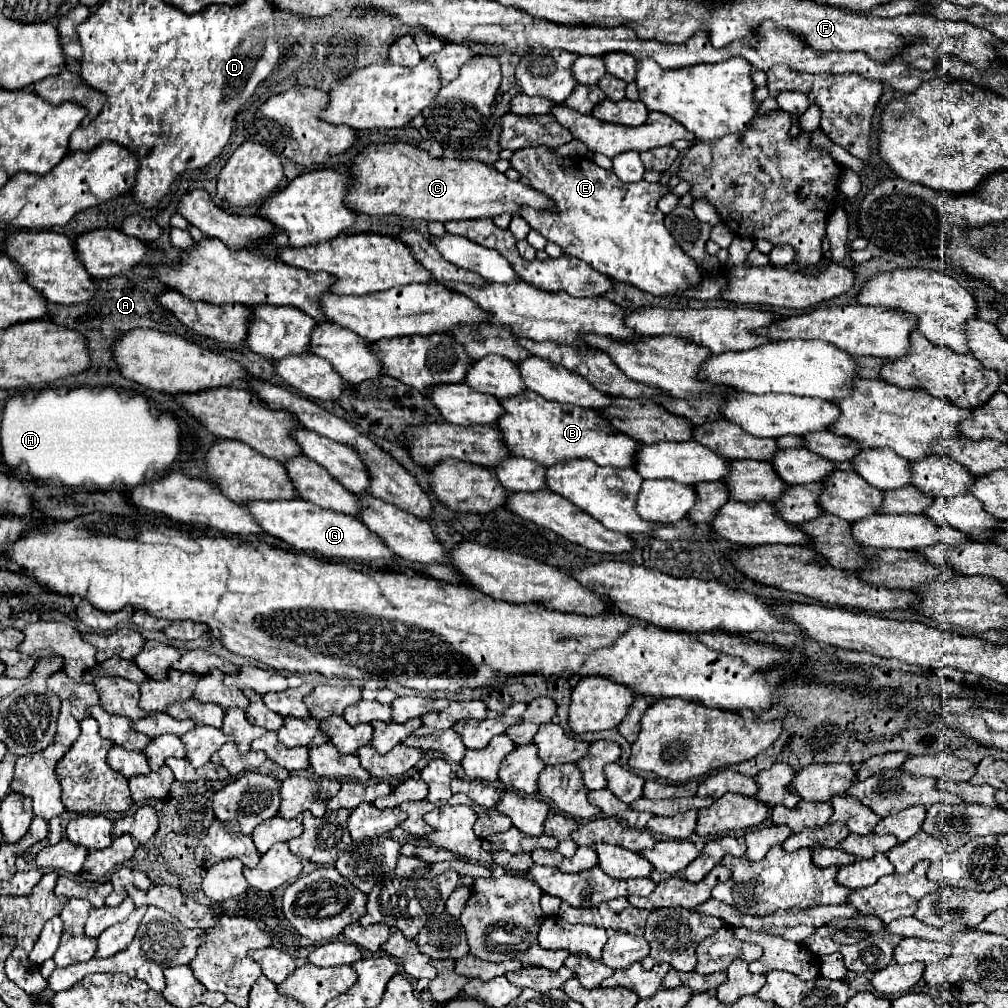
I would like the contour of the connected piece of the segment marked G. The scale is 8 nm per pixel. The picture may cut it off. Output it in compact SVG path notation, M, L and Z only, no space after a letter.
M254 501L248 503L248 509L268 535L286 541L298 551L312 551L324 557L352 561L390 559L394 555L392 549L386 549L382 537L374 537L374 533L370 533L370 529L366 529L366 525L362 525L362 521L358 521L356 517L310 505L310 501Z

